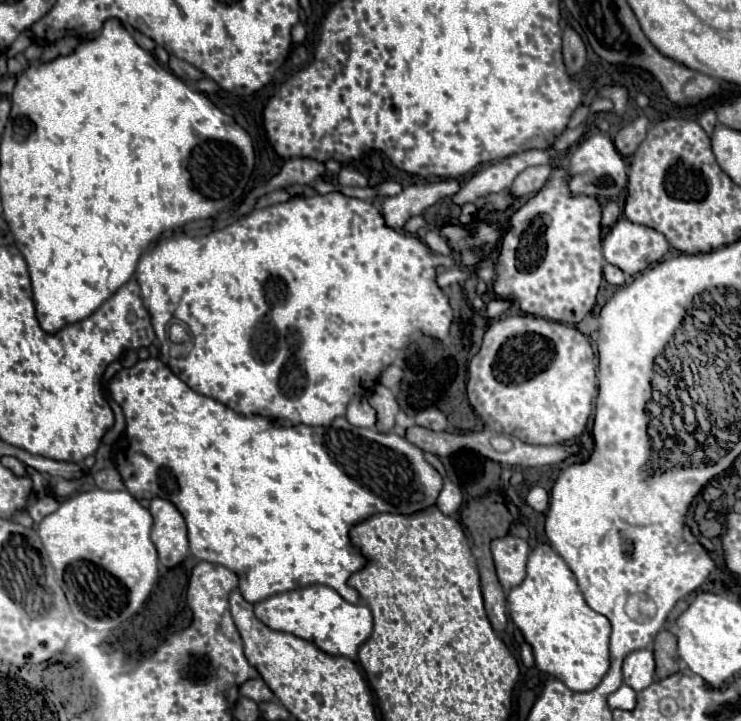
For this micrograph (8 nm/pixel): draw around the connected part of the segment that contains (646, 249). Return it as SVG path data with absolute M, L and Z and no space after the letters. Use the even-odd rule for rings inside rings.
M620 218L602 242L604 258L630 276L660 262L668 250L670 246L660 232L632 224L626 218Z

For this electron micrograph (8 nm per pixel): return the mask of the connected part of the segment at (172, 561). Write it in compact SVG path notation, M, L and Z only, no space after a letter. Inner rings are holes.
M154 498L150 502L150 514L154 518L152 542L158 552L158 560L166 568L178 566L188 554L186 522L172 502Z

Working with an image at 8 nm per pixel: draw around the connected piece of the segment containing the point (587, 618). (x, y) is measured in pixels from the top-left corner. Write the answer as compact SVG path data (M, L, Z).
M538 544L530 552L524 582L514 586L508 592L508 612L516 628L522 632L524 642L532 646L536 666L542 672L562 680L570 690L576 690L576 692L588 692L600 684L600 680L604 678L604 674L610 668L610 650L608 650L610 622L602 614L596 614L586 604L582 592L578 590L572 570L550 544Z

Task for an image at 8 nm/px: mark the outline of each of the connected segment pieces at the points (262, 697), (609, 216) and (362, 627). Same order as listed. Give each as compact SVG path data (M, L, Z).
M262 678L246 680L244 684L238 686L238 692L240 692L240 696L246 696L246 698L250 698L250 700L254 700L254 702L268 702L268 700L274 698L272 690L264 684Z
M610 200L610 202L604 206L604 210L602 210L602 226L608 228L608 226L612 226L618 218L620 218L620 208L618 208L616 202Z
M312 584L306 588L274 594L254 604L254 614L268 628L290 632L304 640L316 642L316 646L328 654L340 654L354 658L358 648L366 642L372 632L372 612L364 604L346 602L334 588L324 584Z

